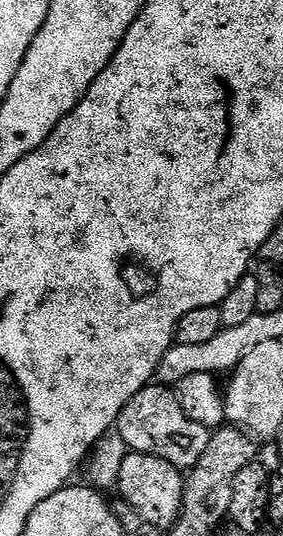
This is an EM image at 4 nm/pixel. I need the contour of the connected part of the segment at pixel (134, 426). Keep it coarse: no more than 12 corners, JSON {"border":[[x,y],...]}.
{"border":[[162,384],[119,413],[128,451],[180,468],[197,464],[211,434]]}

